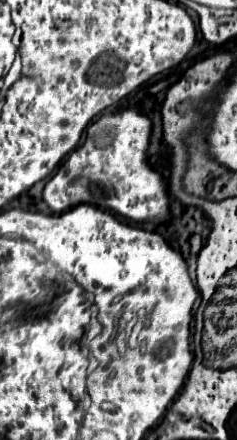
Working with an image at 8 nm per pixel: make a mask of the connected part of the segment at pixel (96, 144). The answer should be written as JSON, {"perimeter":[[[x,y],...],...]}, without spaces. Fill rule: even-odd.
{"perimeter":[[[137,108],[99,118],[87,128],[87,138],[59,166],[43,190],[43,200],[53,212],[65,212],[77,204],[111,208],[134,222],[165,222],[169,218],[169,198],[163,176],[145,158],[151,136],[151,120]]]}

